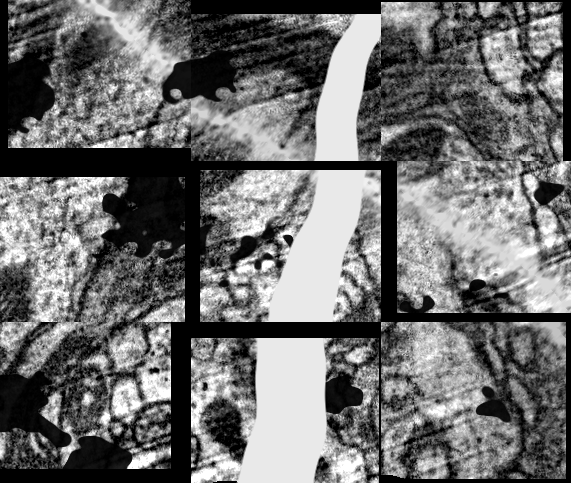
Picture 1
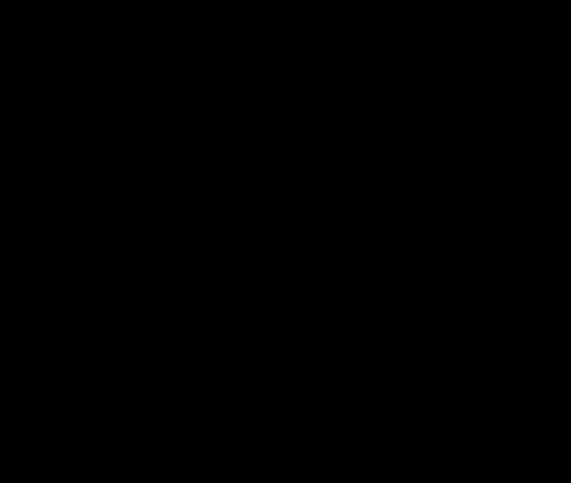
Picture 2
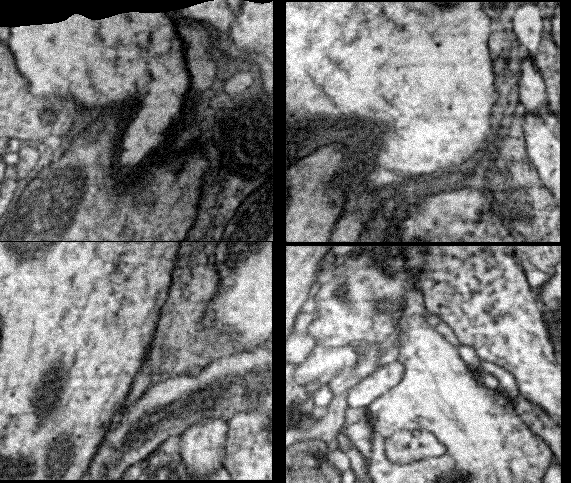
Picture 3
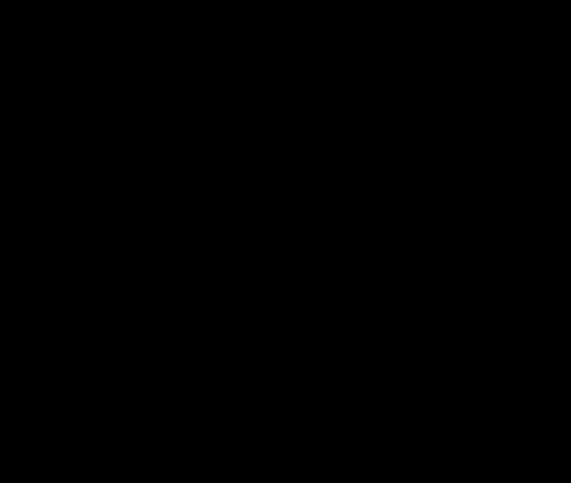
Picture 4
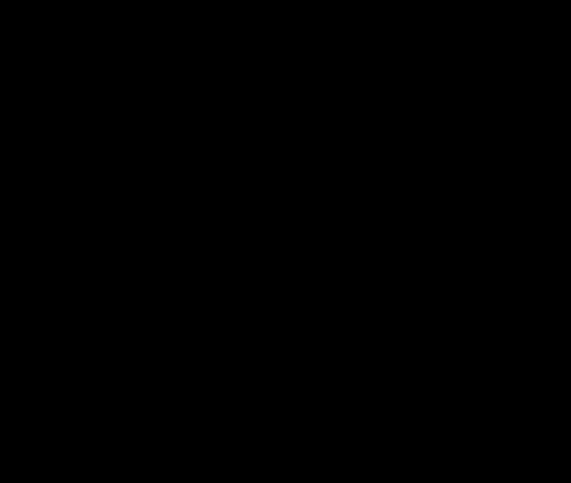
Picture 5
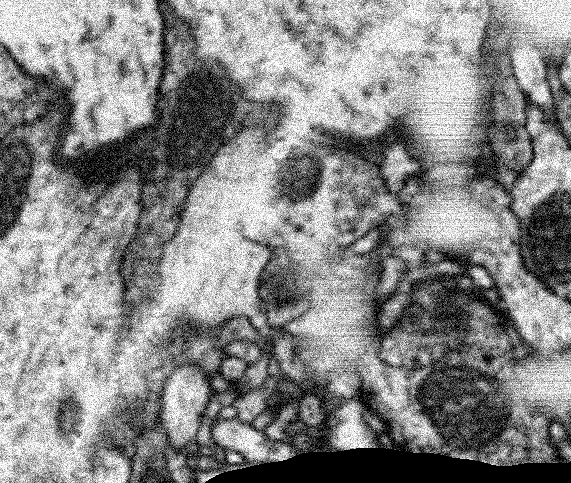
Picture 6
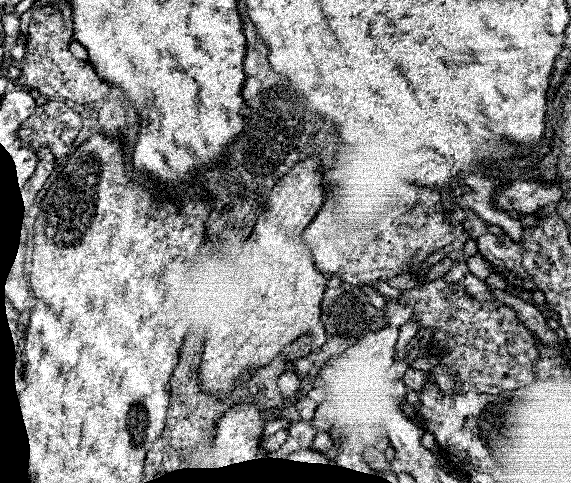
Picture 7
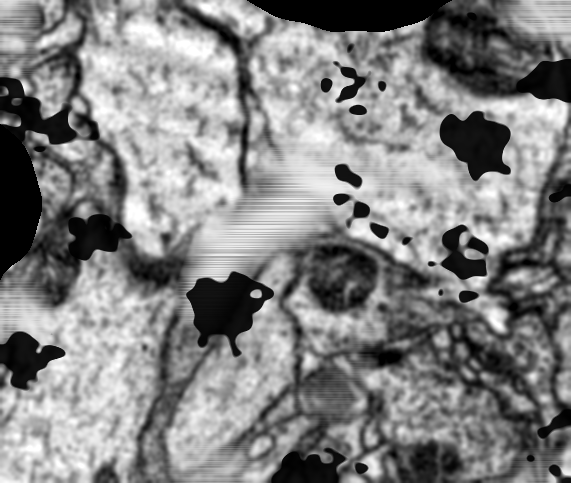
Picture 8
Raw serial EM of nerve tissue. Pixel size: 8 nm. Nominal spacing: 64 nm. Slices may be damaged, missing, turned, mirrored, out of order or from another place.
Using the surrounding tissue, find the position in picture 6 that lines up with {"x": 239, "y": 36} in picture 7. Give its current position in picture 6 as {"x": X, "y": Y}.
{"x": 162, "y": 32}

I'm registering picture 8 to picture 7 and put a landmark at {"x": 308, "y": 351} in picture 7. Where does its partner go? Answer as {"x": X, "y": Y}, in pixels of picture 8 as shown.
{"x": 282, "y": 423}

